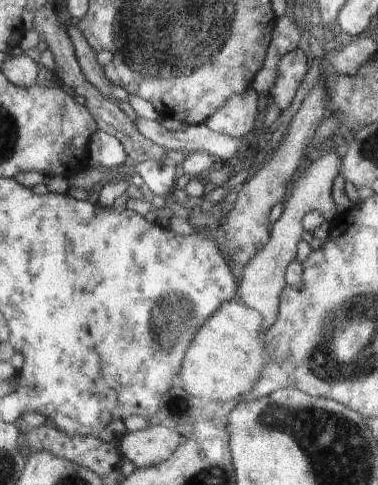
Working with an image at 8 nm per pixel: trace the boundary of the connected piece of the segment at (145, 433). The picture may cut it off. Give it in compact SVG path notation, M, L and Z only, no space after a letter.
M156 422L146 430L129 431L118 440L120 455L136 467L147 468L165 462L179 448L177 430Z

